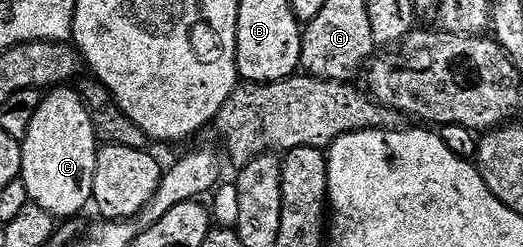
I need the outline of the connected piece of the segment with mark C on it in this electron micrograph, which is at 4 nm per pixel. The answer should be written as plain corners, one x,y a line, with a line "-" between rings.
60,86
50,89
44,95
41,106
37,106
37,114
33,118
29,130
22,138
23,146
23,184
27,187
28,201
56,218
75,218
86,204
93,200
93,178
97,170
97,154
101,147
95,138
93,122
87,109
86,99
74,87

